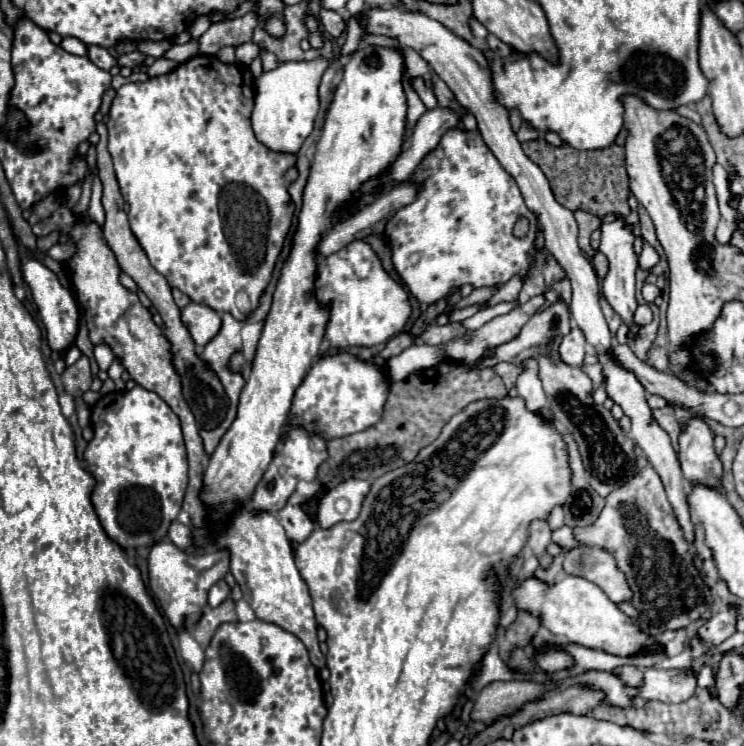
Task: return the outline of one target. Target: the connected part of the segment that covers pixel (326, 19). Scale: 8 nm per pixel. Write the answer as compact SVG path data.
M320 6L318 14L320 14L320 20L322 20L322 24L324 24L324 30L326 30L332 38L340 38L340 36L346 32L346 22L344 22L344 18L342 18L338 12Z

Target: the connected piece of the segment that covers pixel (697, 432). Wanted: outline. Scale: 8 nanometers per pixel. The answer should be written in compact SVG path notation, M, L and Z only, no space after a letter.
M692 418L686 430L680 434L678 460L690 484L718 486L722 464L714 450L714 436L702 420Z

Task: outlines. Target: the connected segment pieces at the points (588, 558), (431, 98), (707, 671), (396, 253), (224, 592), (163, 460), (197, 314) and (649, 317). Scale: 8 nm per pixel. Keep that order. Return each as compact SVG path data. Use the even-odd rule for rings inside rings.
M572 548L564 556L564 572L594 582L612 602L628 602L632 598L626 576L618 570L614 558L600 548Z
M422 78L414 80L414 88L416 88L416 92L418 92L418 96L422 98L422 102L424 102L424 106L426 106L426 108L436 108L436 106L438 106L438 100L436 100L434 90L432 90L432 88L428 88L428 86L424 84L424 80L422 80Z
M704 664L698 672L698 684L704 686L704 688L710 688L714 690L714 670L710 664Z
M448 130L440 144L416 168L410 182L420 184L418 196L388 220L386 236L390 240L396 272L420 302L434 304L464 284L472 284L474 288L494 288L506 284L512 276L526 278L538 254L538 220L526 208L516 180L502 168L502 164L498 164L490 148L486 148L480 132ZM520 216L530 220L530 232L526 238L514 238L512 234L512 226Z
M218 582L208 590L208 604L218 606L222 600L228 598L228 594L230 594L230 588L222 588L222 582Z
M142 386L102 396L92 406L94 438L84 452L96 478L92 504L106 534L122 548L152 546L166 538L188 486L188 458L178 416L156 394Z
M190 302L186 308L182 308L182 322L188 328L198 348L208 344L222 326L220 314L216 310L212 310L206 304L196 304L196 302Z
M647 304L638 305L633 321L640 326L651 323L653 320L653 312Z

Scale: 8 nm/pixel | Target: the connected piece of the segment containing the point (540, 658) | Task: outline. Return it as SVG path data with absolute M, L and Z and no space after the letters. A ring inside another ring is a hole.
M548 650L544 654L538 654L536 656L536 662L540 666L540 670L552 674L552 672L558 672L558 670L566 670L572 666L572 656L562 652L562 650Z

